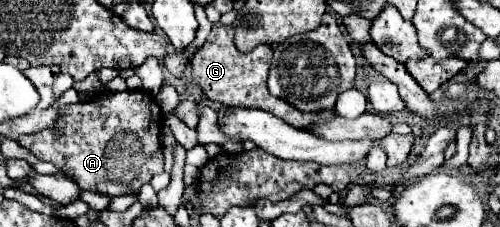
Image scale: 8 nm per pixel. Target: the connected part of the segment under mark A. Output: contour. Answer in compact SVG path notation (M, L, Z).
M145 91L101 93L91 101L61 105L55 127L63 129L59 139L55 139L53 129L43 129L19 137L19 145L39 161L49 161L65 171L83 189L109 193L111 197L137 193L143 183L163 171L163 147L159 141L163 115L159 103Z

